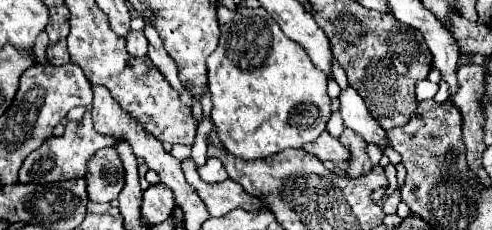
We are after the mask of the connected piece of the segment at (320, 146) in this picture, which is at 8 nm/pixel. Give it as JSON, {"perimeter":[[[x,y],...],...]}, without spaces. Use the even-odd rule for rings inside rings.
{"perimeter":[[[327,130],[315,142],[307,144],[305,150],[311,152],[311,154],[315,154],[315,156],[319,156],[323,162],[325,160],[339,162],[339,160],[347,160],[349,158],[349,150],[337,138],[333,138]]]}

